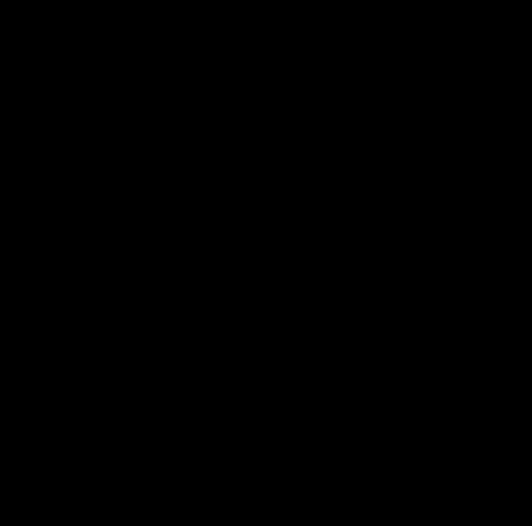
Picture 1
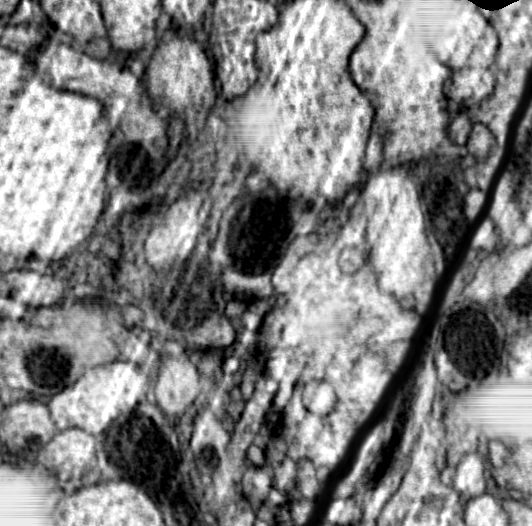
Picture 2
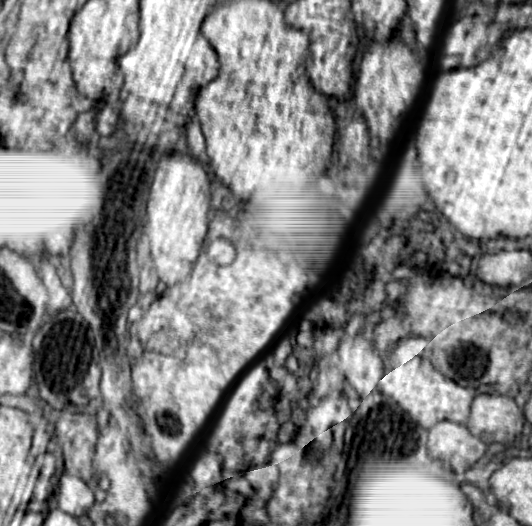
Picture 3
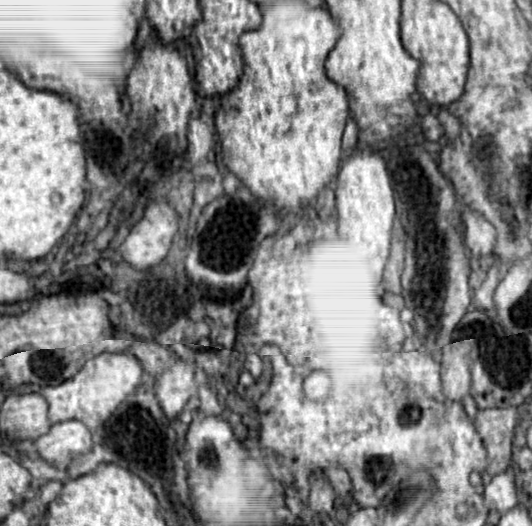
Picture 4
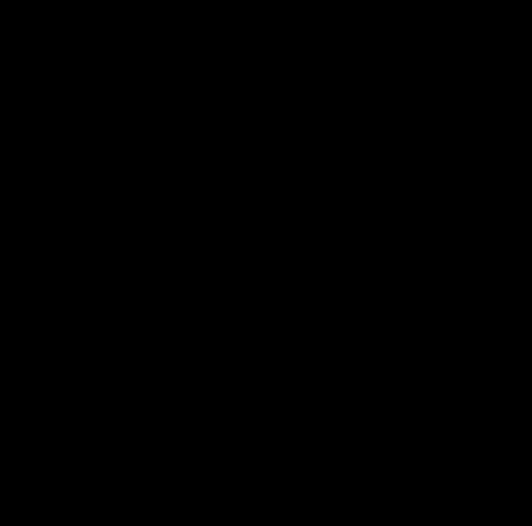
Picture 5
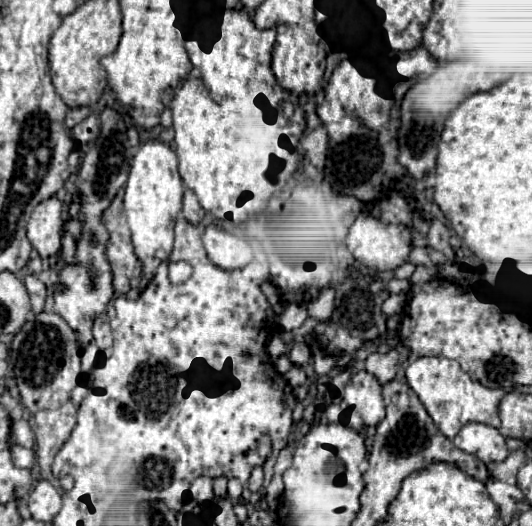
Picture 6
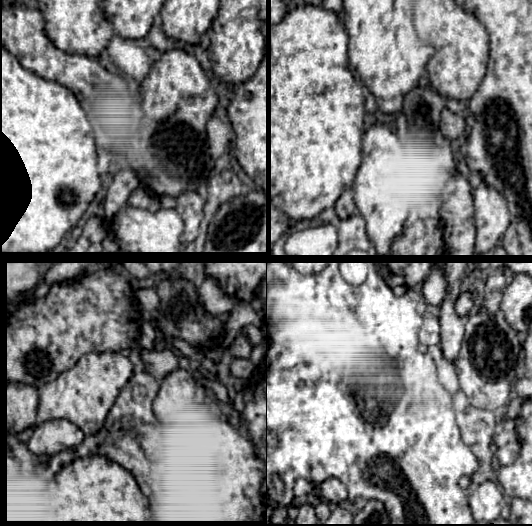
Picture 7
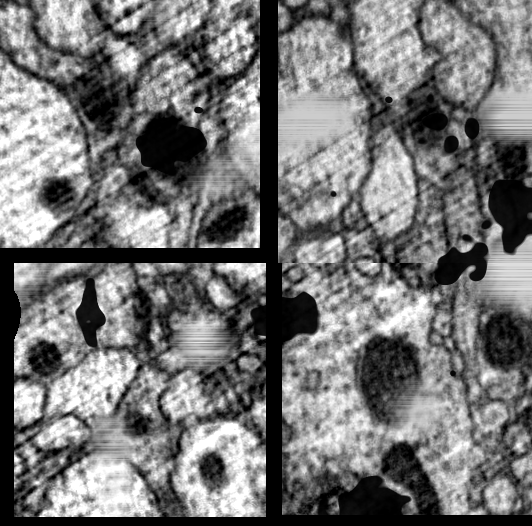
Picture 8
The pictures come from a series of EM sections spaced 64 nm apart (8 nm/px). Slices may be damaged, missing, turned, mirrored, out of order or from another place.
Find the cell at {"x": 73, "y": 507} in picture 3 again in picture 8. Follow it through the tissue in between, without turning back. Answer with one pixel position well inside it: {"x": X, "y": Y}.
{"x": 499, "y": 497}

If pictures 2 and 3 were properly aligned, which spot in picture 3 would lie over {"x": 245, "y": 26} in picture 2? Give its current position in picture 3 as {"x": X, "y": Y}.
{"x": 320, "y": 23}

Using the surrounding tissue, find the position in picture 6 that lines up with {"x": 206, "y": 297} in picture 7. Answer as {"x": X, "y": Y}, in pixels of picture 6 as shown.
{"x": 331, "y": 303}

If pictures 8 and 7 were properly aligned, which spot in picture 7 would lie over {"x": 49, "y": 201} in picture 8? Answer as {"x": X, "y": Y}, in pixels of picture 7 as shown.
{"x": 57, "y": 205}

